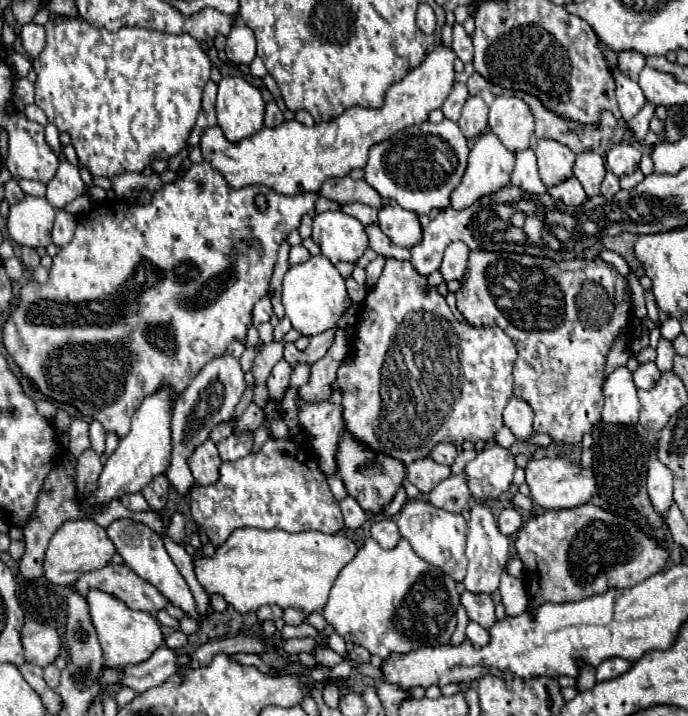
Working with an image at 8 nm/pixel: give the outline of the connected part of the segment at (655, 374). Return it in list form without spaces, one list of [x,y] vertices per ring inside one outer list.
[[[642,363],[634,371],[634,383],[638,389],[650,389],[660,379],[660,369],[654,363]]]

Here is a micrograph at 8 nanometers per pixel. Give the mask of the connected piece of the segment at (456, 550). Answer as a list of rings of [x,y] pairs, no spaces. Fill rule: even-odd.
[[[408,499],[402,505],[402,511],[400,511],[396,523],[398,523],[400,535],[410,541],[410,545],[416,551],[418,557],[422,557],[424,561],[440,567],[454,581],[464,579],[464,573],[466,573],[464,549],[466,549],[468,525],[466,525],[462,515],[448,513],[444,509],[436,509],[434,505],[430,505],[428,501],[422,501],[422,499]]]

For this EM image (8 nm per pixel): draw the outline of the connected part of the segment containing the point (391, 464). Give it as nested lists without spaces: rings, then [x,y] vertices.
[[[346,427],[342,429],[340,441],[336,445],[336,467],[346,485],[348,495],[354,497],[364,511],[372,513],[380,513],[382,507],[392,501],[394,493],[398,491],[406,477],[406,467],[400,459],[370,449],[366,443],[358,441]]]

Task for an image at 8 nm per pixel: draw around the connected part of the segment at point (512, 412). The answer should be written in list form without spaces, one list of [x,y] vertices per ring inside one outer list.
[[[512,397],[504,407],[504,425],[522,441],[532,435],[532,419],[532,407],[520,397]]]

